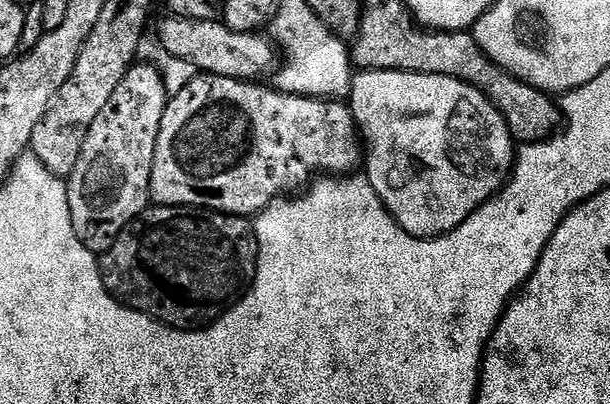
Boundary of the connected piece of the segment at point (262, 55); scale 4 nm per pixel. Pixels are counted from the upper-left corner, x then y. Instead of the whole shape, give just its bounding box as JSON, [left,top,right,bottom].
[158,17,279,81]

